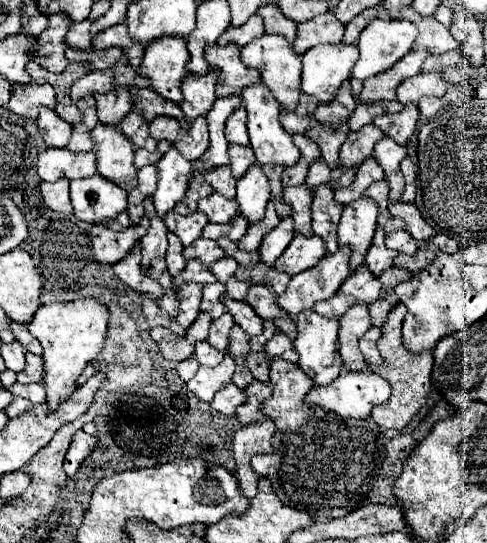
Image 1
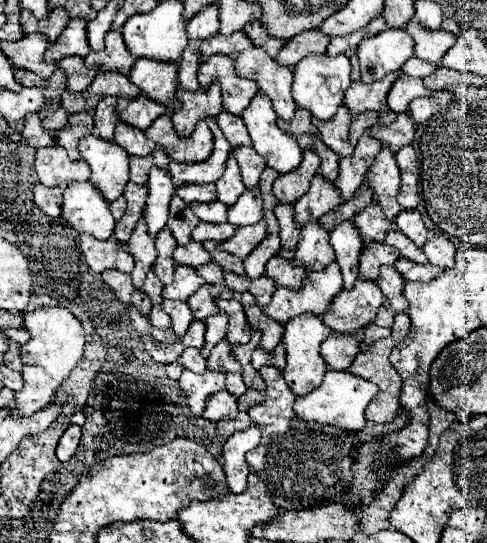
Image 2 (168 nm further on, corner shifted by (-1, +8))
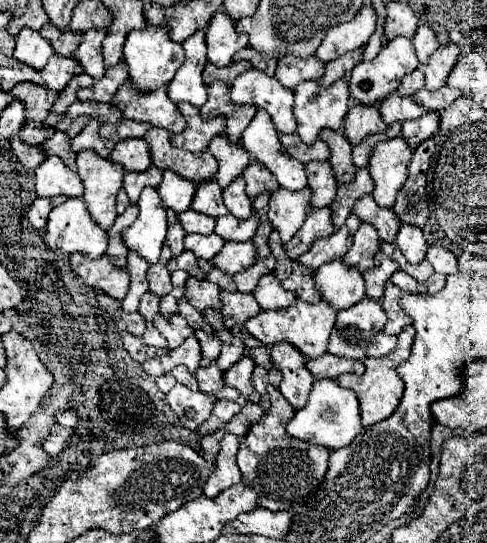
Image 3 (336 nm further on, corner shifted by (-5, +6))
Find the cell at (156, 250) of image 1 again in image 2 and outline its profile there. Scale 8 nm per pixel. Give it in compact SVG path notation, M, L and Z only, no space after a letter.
M144 219L138 221L138 225L128 241L128 253L134 259L134 271L130 275L132 283L136 289L142 289L146 273L152 269L152 263L156 259L156 247L154 247L154 241L144 227Z

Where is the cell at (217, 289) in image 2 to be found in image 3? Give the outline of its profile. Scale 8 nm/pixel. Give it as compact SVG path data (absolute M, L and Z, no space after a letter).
M190 277L186 283L186 299L198 309L204 311L206 307L220 309L220 287L208 279Z

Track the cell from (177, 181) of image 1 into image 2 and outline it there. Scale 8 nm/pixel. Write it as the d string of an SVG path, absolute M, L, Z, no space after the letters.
M152 167L150 179L148 179L148 199L142 211L142 219L146 221L148 235L152 239L156 239L156 235L166 225L168 203L172 195L174 195L174 187L172 187L172 179L168 179L168 171Z

